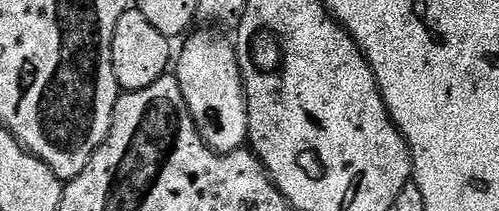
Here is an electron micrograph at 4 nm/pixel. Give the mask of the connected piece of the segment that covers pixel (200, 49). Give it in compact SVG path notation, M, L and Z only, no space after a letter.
M194 30L184 40L186 43L182 45L181 51L179 47L175 55L175 74L179 81L179 89L183 89L183 101L187 101L201 140L212 151L226 155L232 151L242 150L249 141L249 114L245 100L245 86L234 40L224 39L217 32L220 30L205 30L209 31Z

